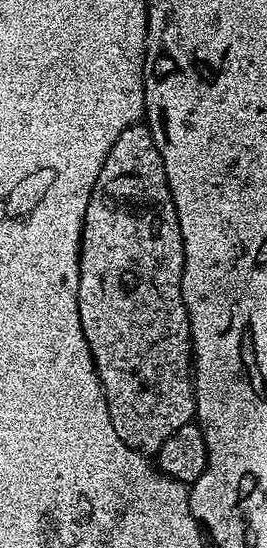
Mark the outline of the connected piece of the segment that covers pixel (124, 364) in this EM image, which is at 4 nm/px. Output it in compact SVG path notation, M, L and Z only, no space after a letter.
M136 124L125 128L121 136L117 136L117 144L109 148L105 160L101 164L101 172L97 176L97 184L93 184L93 192L89 196L89 204L85 208L83 221L83 240L79 243L79 315L81 328L95 360L95 371L99 374L99 383L103 386L103 395L109 408L109 420L113 420L113 432L121 436L121 440L131 450L143 456L158 455L161 444L180 433L195 418L195 387L193 385L193 351L191 349L191 325L187 319L187 309L183 303L181 280L183 279L183 241L181 228L177 220L177 212L173 204L171 189L165 176L165 168L157 148L153 144L151 129L145 124Z

